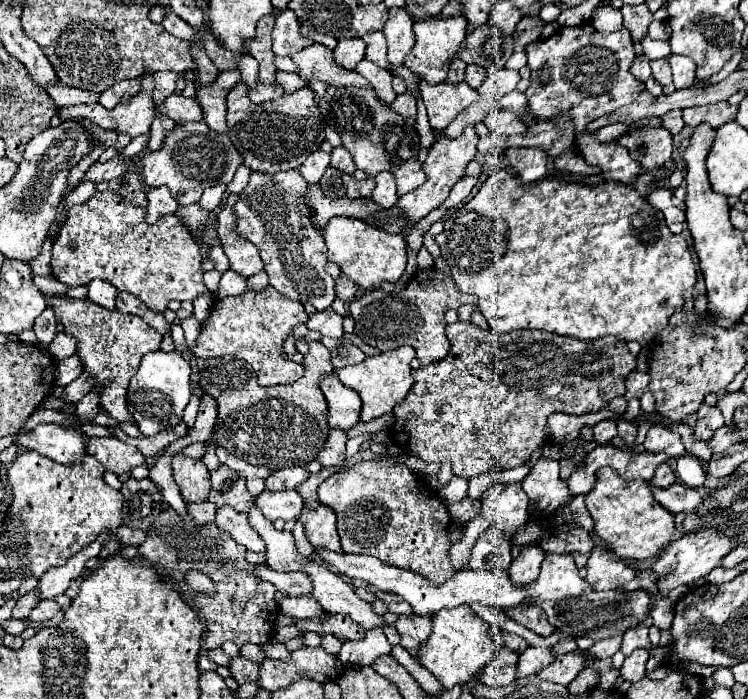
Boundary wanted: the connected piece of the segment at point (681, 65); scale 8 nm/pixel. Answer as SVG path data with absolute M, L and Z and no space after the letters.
M670 55L668 61L672 65L674 87L676 89L692 87L692 83L696 81L696 65L694 65L694 61L690 61L688 57L682 57L682 55Z

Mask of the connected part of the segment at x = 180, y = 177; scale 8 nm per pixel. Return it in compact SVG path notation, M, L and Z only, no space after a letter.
M192 121L186 125L176 125L160 151L144 155L144 183L148 187L166 185L180 205L192 205L200 201L206 187L218 185L218 175L220 183L228 185L240 165L242 155L236 151L228 135L212 131L204 121Z

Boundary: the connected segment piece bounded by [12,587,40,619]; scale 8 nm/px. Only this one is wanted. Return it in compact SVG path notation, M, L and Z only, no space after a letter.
M36 587L28 595L24 595L22 599L18 599L18 603L16 603L14 611L12 611L12 617L16 617L16 619L26 617L38 603L40 603L40 597L38 597L38 587Z

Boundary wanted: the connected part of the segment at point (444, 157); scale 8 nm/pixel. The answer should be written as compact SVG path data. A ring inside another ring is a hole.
M472 125L466 127L464 133L460 137L456 137L456 139L450 139L450 137L444 137L444 135L440 135L436 139L436 143L430 147L430 153L428 153L426 161L422 163L422 171L426 173L426 181L418 189L414 189L414 191L410 191L410 193L406 193L404 197L398 199L398 207L406 213L406 217L410 219L410 225L418 223L432 209L436 209L438 205L444 203L444 199L450 195L456 181L460 181L464 177L466 165L474 159L476 143L478 143L478 135L474 133Z

